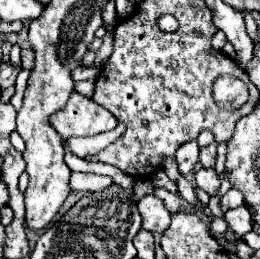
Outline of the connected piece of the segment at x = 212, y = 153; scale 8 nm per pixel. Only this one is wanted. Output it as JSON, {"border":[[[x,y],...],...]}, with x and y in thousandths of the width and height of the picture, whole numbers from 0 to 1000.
{"border":[[[823,544],[800,568],[769,575],[769,637],[777,645],[823,645],[823,629],[831,629],[831,568],[838,568],[838,552]]]}

